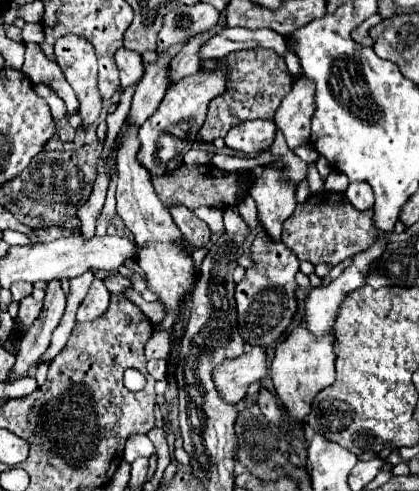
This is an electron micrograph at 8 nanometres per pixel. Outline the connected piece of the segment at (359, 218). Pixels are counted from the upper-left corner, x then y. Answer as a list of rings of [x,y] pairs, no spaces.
[[[339,193],[339,205],[303,205],[297,207],[295,213],[285,221],[281,241],[301,259],[317,263],[329,263],[337,265],[345,257],[351,257],[355,253],[361,253],[363,249],[369,249],[379,237],[379,231],[373,221],[373,209],[357,211],[343,193]]]

